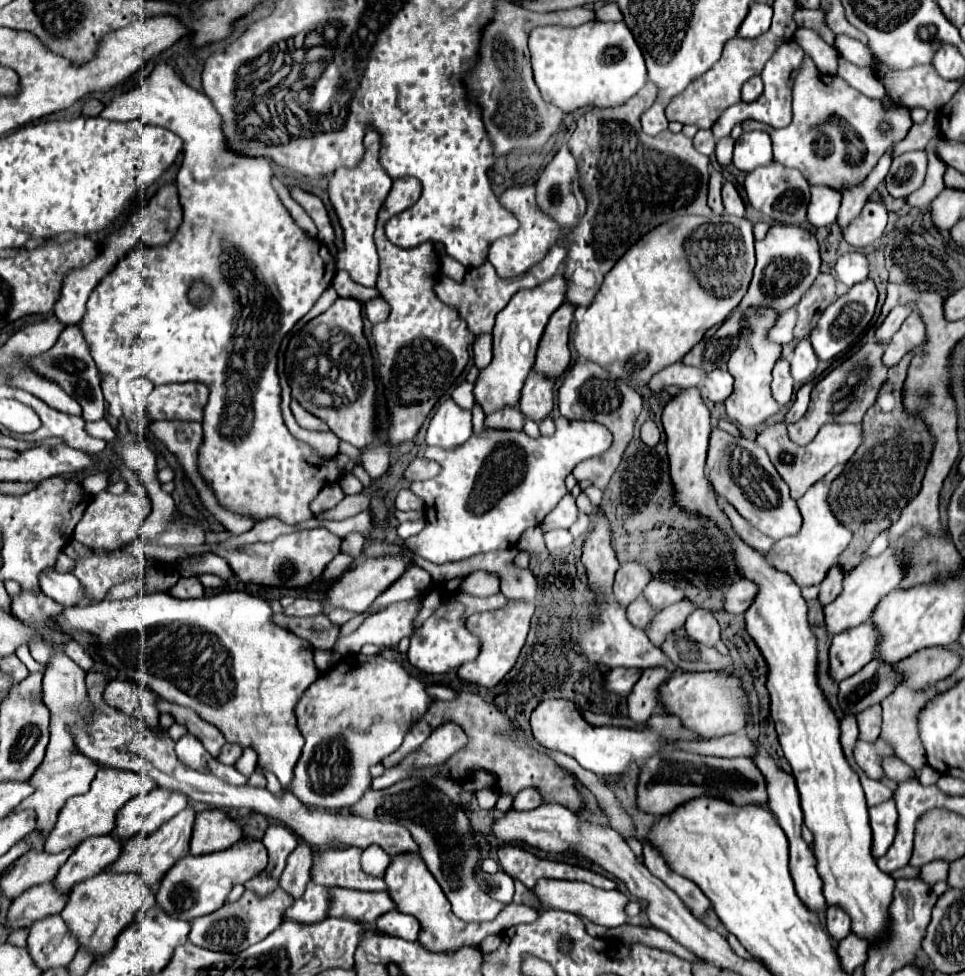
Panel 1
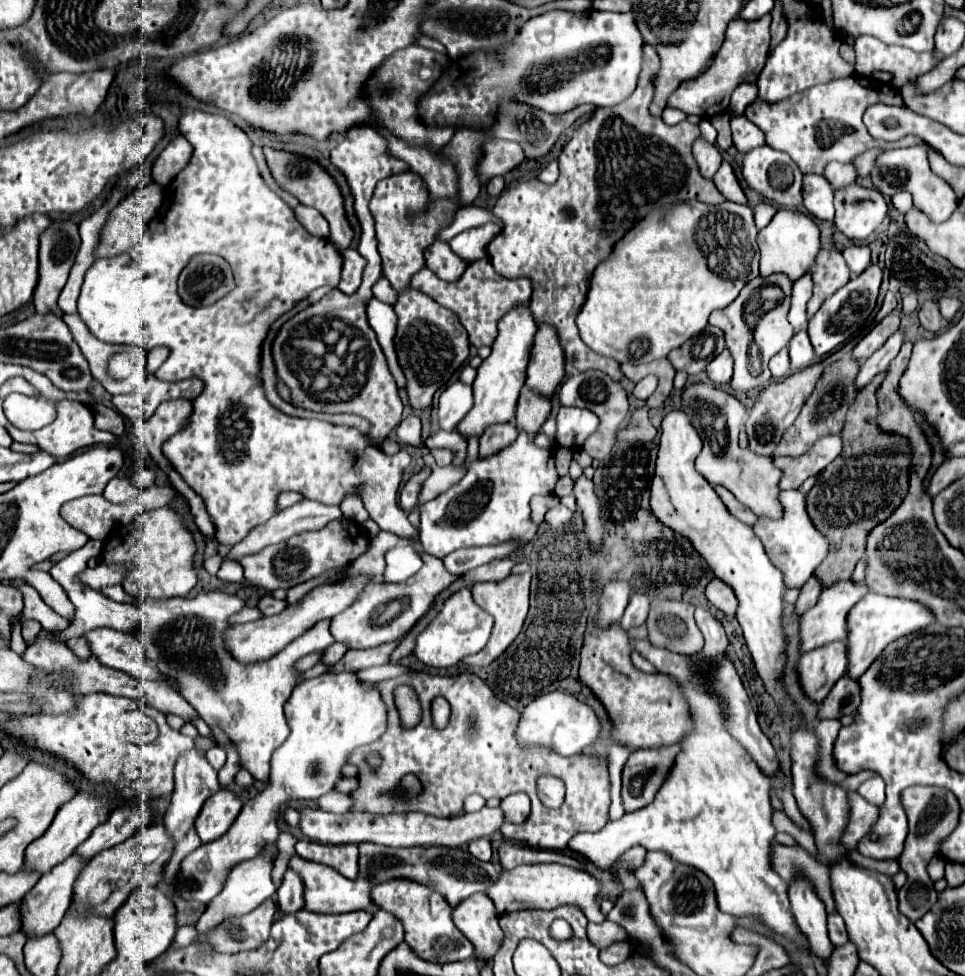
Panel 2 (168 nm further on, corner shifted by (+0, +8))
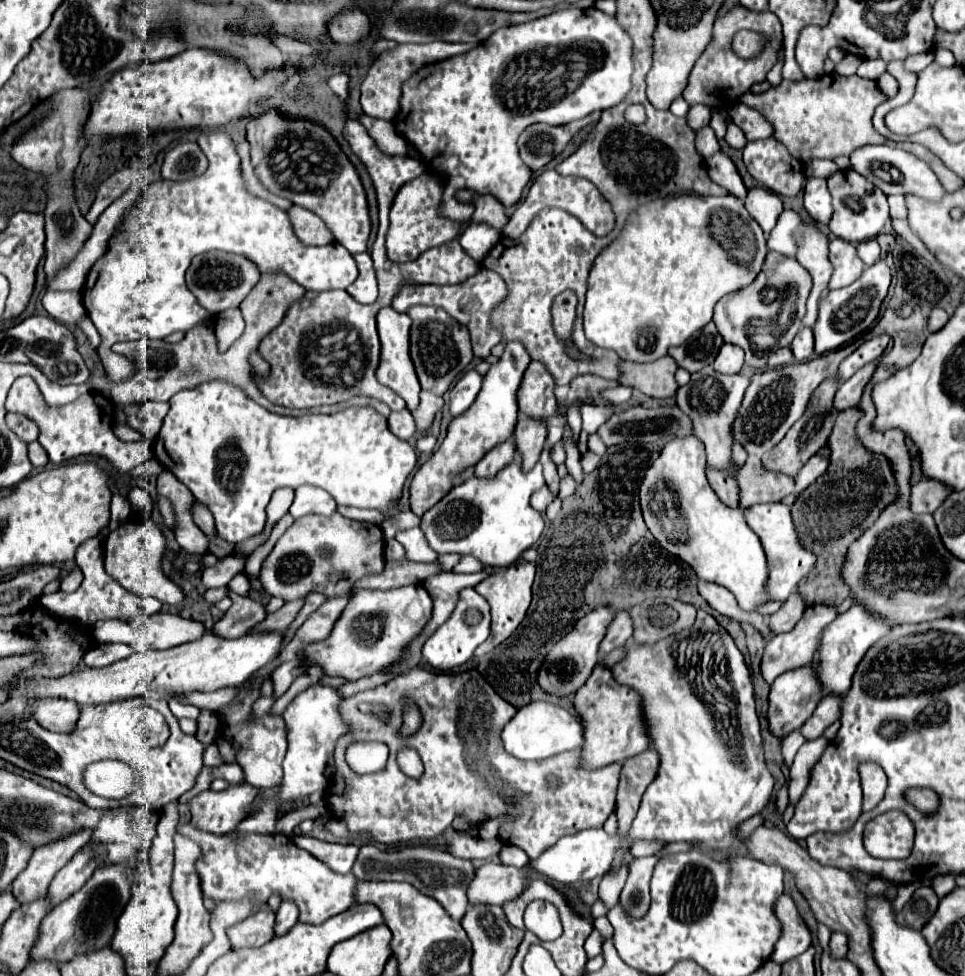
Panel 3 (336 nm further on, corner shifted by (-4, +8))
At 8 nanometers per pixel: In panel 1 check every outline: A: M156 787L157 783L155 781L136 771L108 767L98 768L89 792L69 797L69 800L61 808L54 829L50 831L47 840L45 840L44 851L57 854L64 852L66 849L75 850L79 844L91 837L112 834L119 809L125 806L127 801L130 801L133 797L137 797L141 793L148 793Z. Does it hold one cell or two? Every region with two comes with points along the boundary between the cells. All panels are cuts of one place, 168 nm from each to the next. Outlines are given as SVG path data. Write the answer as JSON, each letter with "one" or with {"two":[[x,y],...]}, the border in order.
{"A":"one"}

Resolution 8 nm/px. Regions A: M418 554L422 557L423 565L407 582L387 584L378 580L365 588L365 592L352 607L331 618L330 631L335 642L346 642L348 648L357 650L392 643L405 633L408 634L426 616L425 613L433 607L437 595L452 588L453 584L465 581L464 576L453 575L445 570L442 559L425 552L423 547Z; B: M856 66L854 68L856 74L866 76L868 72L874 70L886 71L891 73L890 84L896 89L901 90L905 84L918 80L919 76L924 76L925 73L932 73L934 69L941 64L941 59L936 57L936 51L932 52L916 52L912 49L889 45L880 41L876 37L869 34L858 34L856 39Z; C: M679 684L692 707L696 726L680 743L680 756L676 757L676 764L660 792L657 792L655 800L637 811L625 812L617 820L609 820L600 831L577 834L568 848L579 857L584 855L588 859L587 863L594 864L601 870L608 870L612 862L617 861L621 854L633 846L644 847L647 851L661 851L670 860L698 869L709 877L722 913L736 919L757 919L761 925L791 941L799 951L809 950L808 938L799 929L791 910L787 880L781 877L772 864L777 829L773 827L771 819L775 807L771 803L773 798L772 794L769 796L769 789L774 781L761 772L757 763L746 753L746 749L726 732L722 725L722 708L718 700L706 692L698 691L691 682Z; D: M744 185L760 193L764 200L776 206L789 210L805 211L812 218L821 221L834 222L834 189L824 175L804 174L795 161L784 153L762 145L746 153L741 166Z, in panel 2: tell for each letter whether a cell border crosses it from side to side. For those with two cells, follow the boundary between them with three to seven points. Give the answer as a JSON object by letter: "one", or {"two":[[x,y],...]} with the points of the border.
{"A":"one","B":"one","C":"one","D":{"two":[[803,173],[801,177],[803,208]]}}

